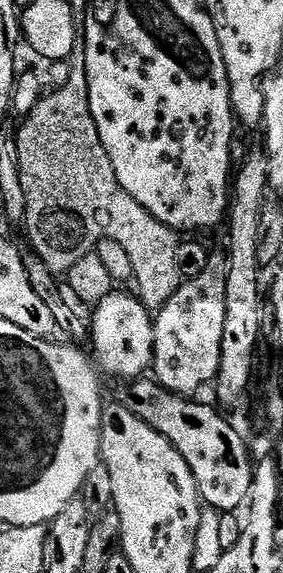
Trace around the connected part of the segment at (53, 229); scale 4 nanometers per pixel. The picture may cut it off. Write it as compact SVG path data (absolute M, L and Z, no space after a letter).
M78 46L69 56L70 77L63 88L43 95L30 115L21 121L18 134L18 169L26 199L24 227L30 235L29 246L55 274L66 274L80 258L93 253L101 239L115 239L128 250L134 267L133 283L138 284L137 295L144 307L162 309L181 287L184 277L177 265L177 248L180 236L175 229L161 224L149 210L140 206L120 186L116 170L108 158L108 150L100 142L100 134L90 109L88 78L86 77L86 50Z

